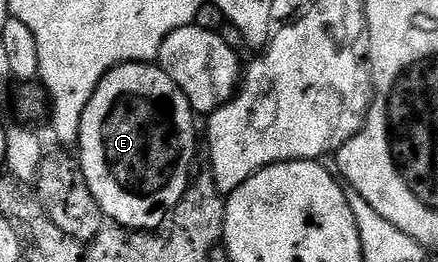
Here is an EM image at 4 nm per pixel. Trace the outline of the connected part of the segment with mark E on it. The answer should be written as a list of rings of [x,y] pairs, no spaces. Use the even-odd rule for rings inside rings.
[[[127,61],[124,65],[115,65],[101,79],[98,87],[94,91],[94,95],[90,99],[90,103],[86,103],[86,111],[82,115],[78,160],[80,162],[80,169],[84,172],[86,183],[109,222],[126,229],[155,231],[168,220],[168,212],[180,202],[182,195],[188,189],[190,180],[187,172],[190,168],[191,161],[198,157],[198,148],[196,149],[196,121],[198,121],[197,114],[192,112],[186,95],[182,95],[178,83],[174,83],[174,79],[170,79],[170,75],[166,75],[166,71],[162,71],[159,64],[146,61]]]

